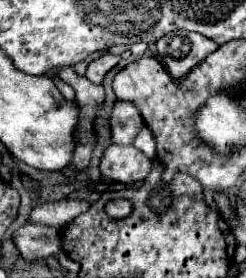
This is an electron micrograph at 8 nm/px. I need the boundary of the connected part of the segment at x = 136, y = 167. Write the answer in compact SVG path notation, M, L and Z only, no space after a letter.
M111 144L101 158L101 174L115 182L143 182L149 170L151 160L145 158L145 154L141 154L135 146Z

